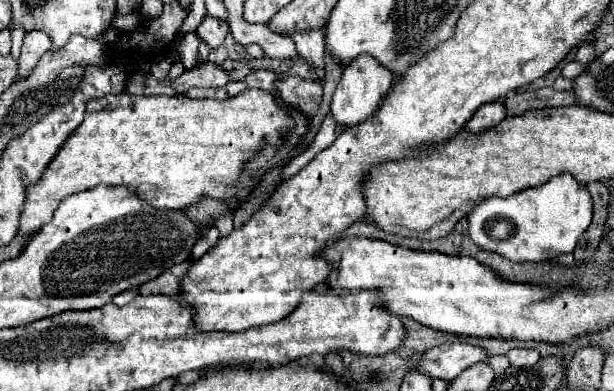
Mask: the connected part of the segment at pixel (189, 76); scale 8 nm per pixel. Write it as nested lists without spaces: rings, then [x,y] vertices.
[[[205,61],[205,63],[199,63],[195,69],[185,71],[171,85],[177,93],[185,93],[191,87],[225,87],[227,83],[229,83],[227,71],[217,63]]]

